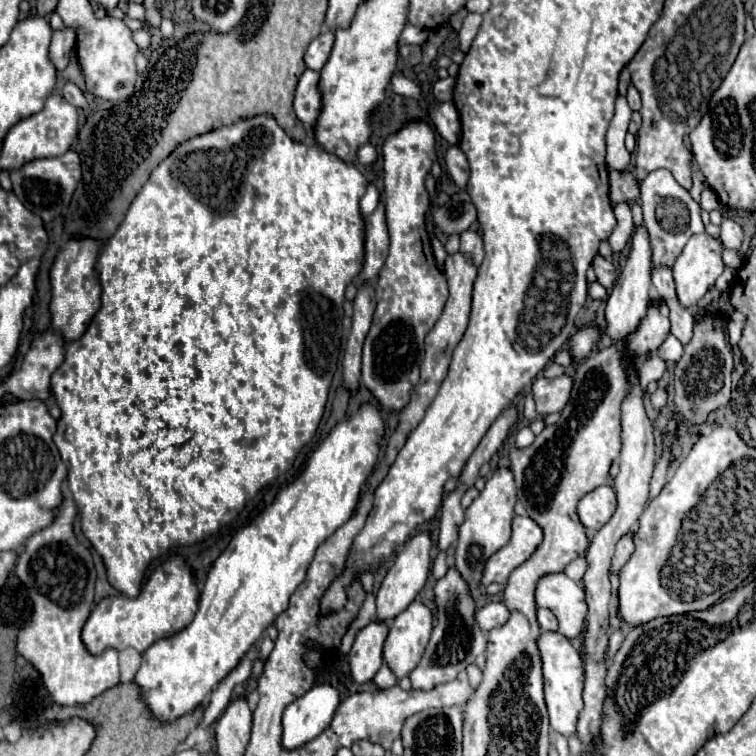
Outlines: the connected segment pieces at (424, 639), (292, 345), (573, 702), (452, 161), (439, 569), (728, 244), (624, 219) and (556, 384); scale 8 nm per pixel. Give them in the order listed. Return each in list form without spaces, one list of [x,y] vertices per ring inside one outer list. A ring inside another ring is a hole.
[[[416,599],[390,621],[384,643],[384,661],[398,679],[406,677],[420,661],[432,633],[432,619],[432,609]]]
[[[256,115],[256,117],[248,117],[248,119],[238,119],[232,125],[224,125],[218,129],[212,129],[204,135],[196,135],[192,139],[186,139],[184,143],[180,143],[152,173],[150,179],[144,183],[144,187],[140,189],[140,193],[134,197],[124,221],[120,223],[120,227],[116,229],[116,233],[104,243],[100,257],[98,257],[98,273],[100,273],[100,285],[102,285],[102,307],[100,311],[94,315],[94,319],[90,321],[86,333],[76,339],[70,341],[66,345],[66,361],[56,369],[56,373],[52,375],[52,393],[56,397],[56,403],[62,411],[62,417],[58,419],[58,431],[54,435],[54,443],[62,455],[64,465],[68,467],[68,487],[80,507],[80,521],[82,521],[82,531],[84,535],[90,539],[90,543],[94,545],[94,549],[102,555],[106,571],[108,571],[108,581],[124,595],[128,597],[136,597],[140,591],[140,583],[144,577],[144,571],[148,569],[150,561],[168,553],[170,547],[174,545],[190,545],[196,541],[206,539],[208,535],[212,535],[214,531],[218,531],[222,525],[230,523],[232,519],[238,517],[238,513],[242,511],[242,507],[246,505],[246,501],[250,501],[264,485],[268,485],[270,481],[274,481],[280,473],[288,471],[292,461],[296,459],[298,451],[314,437],[316,427],[322,419],[324,413],[324,405],[328,399],[328,389],[336,371],[336,363],[338,363],[338,353],[340,353],[340,339],[342,339],[342,317],[344,317],[344,289],[346,285],[360,273],[362,269],[362,261],[364,261],[364,219],[360,217],[360,207],[358,201],[360,197],[366,193],[366,179],[362,177],[362,173],[354,167],[354,165],[346,165],[344,161],[334,161],[334,157],[326,151],[322,151],[316,145],[306,145],[304,143],[296,143],[290,139],[290,135],[276,123],[276,119],[272,115]]]
[[[544,631],[538,639],[538,649],[542,655],[542,671],[544,671],[544,695],[550,713],[550,727],[564,737],[576,733],[576,719],[582,707],[582,689],[584,689],[584,665],[580,653],[572,647],[572,643],[560,633]]]
[[[448,147],[446,151],[446,171],[450,173],[450,177],[454,179],[454,183],[464,189],[466,183],[468,183],[468,161],[466,161],[466,155],[460,151],[460,147]]]
[[[442,551],[442,553],[438,553],[438,557],[436,557],[436,561],[434,561],[432,575],[438,580],[446,575],[446,571],[448,571],[448,567],[446,567],[446,551]]]
[[[724,219],[720,227],[722,227],[720,241],[724,243],[724,247],[726,247],[726,249],[740,249],[742,239],[744,239],[742,227],[740,227],[736,221],[732,221],[732,219]]]
[[[628,203],[616,205],[614,215],[616,215],[616,227],[614,227],[612,235],[608,237],[608,243],[610,243],[614,253],[620,253],[626,247],[626,243],[628,243],[628,239],[632,235],[632,229],[634,229],[632,215],[630,215],[630,205]]]
[[[538,375],[532,385],[532,391],[534,391],[534,401],[536,401],[536,411],[542,417],[550,413],[560,413],[570,399],[572,377],[562,375],[556,379],[546,379]]]

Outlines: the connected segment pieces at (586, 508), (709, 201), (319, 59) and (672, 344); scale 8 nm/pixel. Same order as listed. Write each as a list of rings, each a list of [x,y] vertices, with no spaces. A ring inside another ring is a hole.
[[[610,485],[596,487],[578,503],[578,517],[586,529],[600,529],[616,511],[616,493]]]
[[[707,188],[701,195],[700,205],[706,211],[712,211],[719,208],[720,201],[718,196],[711,188]]]
[[[322,31],[310,45],[308,45],[308,51],[304,55],[304,61],[310,69],[314,71],[320,71],[328,57],[330,57],[330,47],[334,43],[334,33],[332,31]]]
[[[668,333],[668,337],[664,339],[664,343],[658,347],[658,357],[664,359],[666,363],[676,363],[680,357],[682,357],[682,343],[672,335]]]

